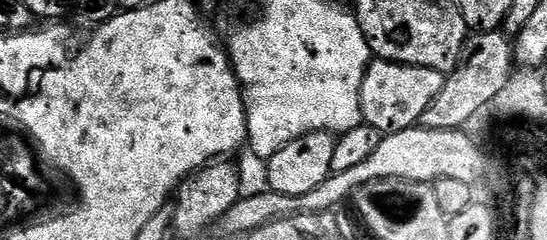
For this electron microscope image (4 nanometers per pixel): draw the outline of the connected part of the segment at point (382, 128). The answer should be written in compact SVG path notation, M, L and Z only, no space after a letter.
M373 60L362 79L362 115L364 116L364 124L376 128L381 135L413 128L419 122L420 116L426 111L426 107L430 107L434 95L438 95L438 91L442 91L444 78L445 74L433 69L423 69L413 65L396 65L393 61Z

